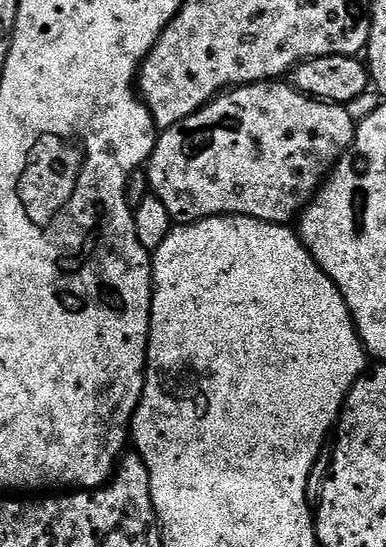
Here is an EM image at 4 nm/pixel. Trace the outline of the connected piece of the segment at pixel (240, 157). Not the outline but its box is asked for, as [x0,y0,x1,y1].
[145,81,356,225]

